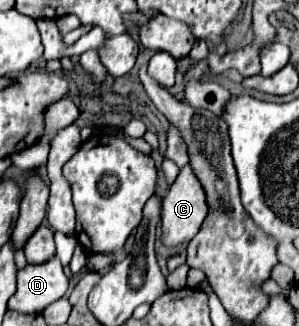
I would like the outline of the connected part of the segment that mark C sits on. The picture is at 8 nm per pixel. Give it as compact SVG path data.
M187 164L185 168L181 168L177 180L171 184L169 192L163 198L163 212L161 212L161 228L163 228L161 242L163 242L163 246L175 248L175 246L187 244L199 232L205 216L207 216L205 192L203 192L199 180L195 178L191 166Z

